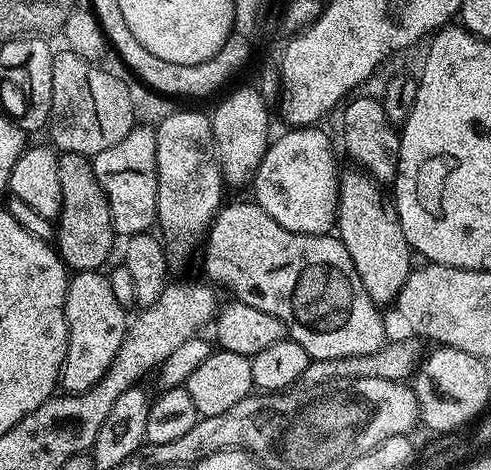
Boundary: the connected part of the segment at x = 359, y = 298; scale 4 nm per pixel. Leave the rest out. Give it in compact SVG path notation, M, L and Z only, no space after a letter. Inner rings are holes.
M227 202L215 215L208 232L208 238L204 243L204 248L206 247L206 271L215 279L213 282L219 288L221 288L220 286L227 287L234 294L231 296L239 303L252 305L256 309L264 309L264 313L272 313L272 317L276 317L276 321L280 321L286 326L287 336L296 340L309 353L311 359L339 359L340 357L362 355L377 350L382 345L384 336L382 336L382 319L378 316L379 308L368 297L368 293L360 281L360 273L356 273L356 265L352 265L348 249L344 249L342 240L338 238L337 234L301 235L300 233L292 233L281 227L276 221L272 221L272 217L268 217L268 213L264 213L262 206L256 202L229 203Z

